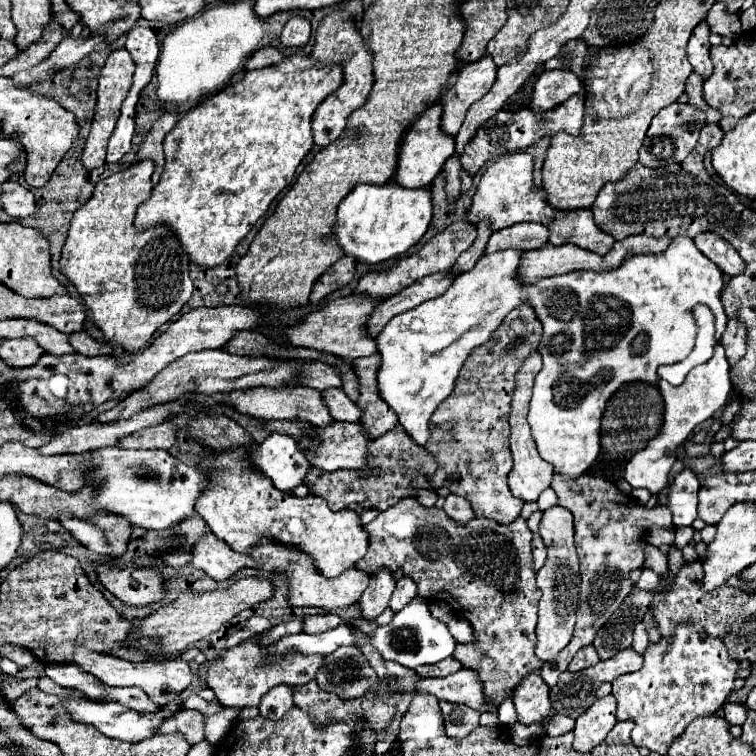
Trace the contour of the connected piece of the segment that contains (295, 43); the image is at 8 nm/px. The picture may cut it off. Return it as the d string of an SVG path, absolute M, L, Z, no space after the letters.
M290 18L280 34L284 48L302 48L310 40L310 22L304 18Z

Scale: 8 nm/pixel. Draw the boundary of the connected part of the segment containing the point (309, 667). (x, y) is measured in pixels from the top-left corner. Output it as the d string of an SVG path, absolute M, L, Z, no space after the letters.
M254 634L252 638L240 642L234 648L228 648L222 652L218 660L208 668L206 674L206 684L208 688L216 694L218 702L224 708L244 708L244 706L258 706L260 698L272 690L274 686L280 684L290 684L290 686L302 686L314 680L316 672L320 670L322 662L326 656L320 654L302 654L298 650L290 650L282 654L274 664L264 664L264 656L268 646L260 642L260 634Z

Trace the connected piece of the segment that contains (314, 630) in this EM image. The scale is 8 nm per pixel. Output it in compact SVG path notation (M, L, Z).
M314 614L314 616L304 616L304 632L306 634L320 634L330 628L336 628L342 622L340 616L336 614Z

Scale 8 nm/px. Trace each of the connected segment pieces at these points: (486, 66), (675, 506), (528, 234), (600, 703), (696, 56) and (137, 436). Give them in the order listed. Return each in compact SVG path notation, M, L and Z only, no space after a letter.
M482 56L478 62L466 64L456 78L456 84L440 98L442 104L442 132L456 136L468 108L480 100L496 80L496 68L490 56Z
M684 466L684 470L674 476L666 494L666 506L674 516L674 526L690 526L696 520L698 490L700 482L696 472L690 466Z
M522 222L522 224L512 224L508 228L502 228L494 232L486 244L484 254L492 254L498 250L508 250L508 248L538 248L548 242L548 232L542 224L534 222Z
M614 696L598 698L578 720L574 728L574 748L578 752L590 752L594 746L598 746L608 732L616 726L616 700Z
M700 22L694 32L692 38L688 42L688 60L694 68L696 74L700 74L704 80L712 74L712 60L710 60L710 44L708 44L708 34L710 28L706 28L706 22Z
M170 422L142 428L122 440L118 440L118 448L162 448L168 450L176 440L176 428Z

